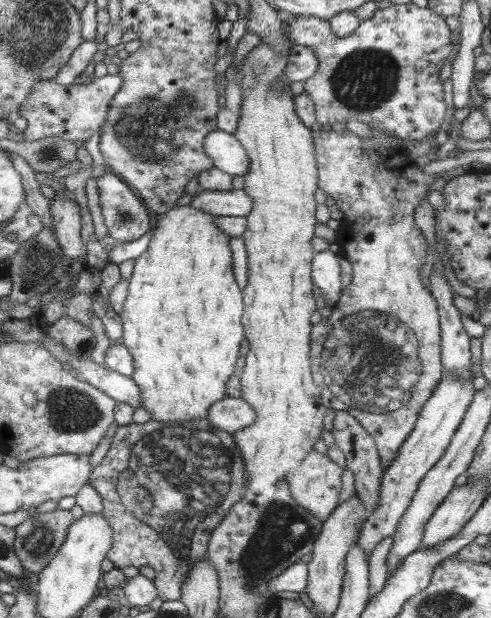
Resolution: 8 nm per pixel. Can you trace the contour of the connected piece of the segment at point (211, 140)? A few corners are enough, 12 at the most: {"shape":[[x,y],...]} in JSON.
{"shape":[[215,129],[204,137],[213,167],[243,176],[251,165],[235,135]]}

